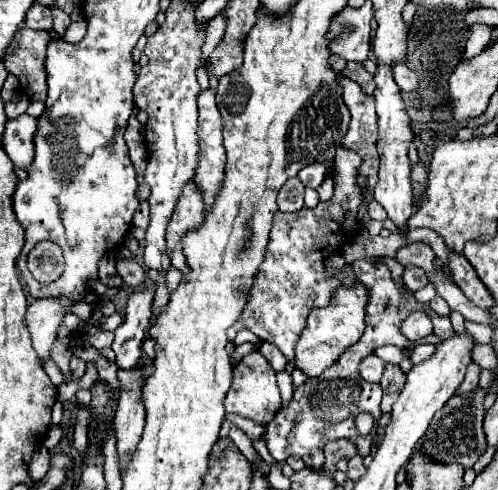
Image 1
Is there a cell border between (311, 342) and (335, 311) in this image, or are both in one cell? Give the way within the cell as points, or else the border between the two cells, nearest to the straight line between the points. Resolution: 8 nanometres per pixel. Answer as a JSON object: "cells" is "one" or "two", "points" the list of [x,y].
{"cells":"one","points":[[326,327]]}

